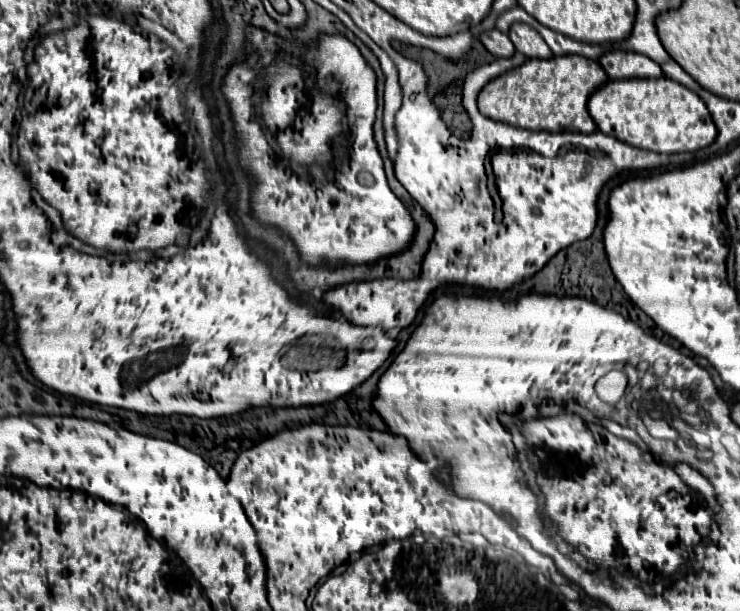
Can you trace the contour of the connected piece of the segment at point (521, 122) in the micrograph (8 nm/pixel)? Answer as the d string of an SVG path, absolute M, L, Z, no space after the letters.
M577 54L553 56L549 60L529 58L521 68L513 68L503 76L491 80L479 92L479 110L497 122L507 122L525 130L545 132L581 132L591 134L597 130L587 112L587 102L595 90L607 82L607 74L597 60Z

